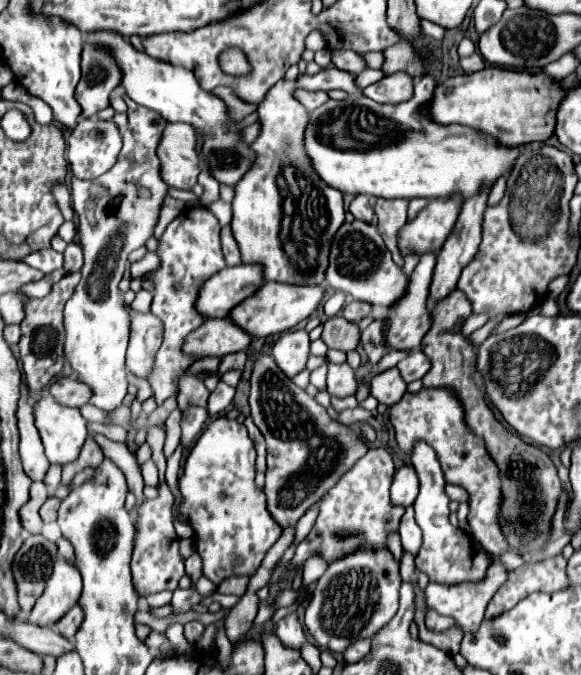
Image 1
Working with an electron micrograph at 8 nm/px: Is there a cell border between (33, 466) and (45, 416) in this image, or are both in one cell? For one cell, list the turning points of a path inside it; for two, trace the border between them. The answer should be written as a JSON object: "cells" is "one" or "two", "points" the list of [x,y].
{"cells":"two","points":[[32,401],[35,425],[38,429],[38,432],[40,433],[40,438],[45,450],[46,458],[48,458],[49,463],[51,465]]}

